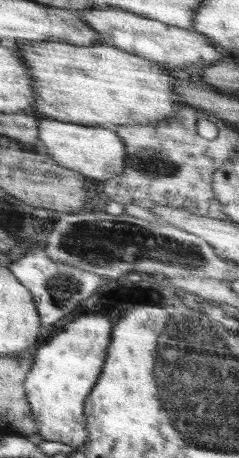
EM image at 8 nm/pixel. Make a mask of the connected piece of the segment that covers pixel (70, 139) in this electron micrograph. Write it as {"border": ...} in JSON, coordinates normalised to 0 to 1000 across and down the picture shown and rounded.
{"border":[[[163,253],[159,284],[167,325],[247,360],[335,376],[356,386],[372,384],[431,400],[494,384],[527,358],[519,308],[473,279],[310,271]]]}

